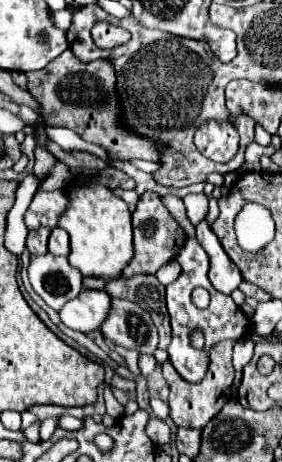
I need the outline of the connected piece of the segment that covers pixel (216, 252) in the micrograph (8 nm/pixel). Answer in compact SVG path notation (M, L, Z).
M206 217L196 225L196 239L210 257L210 281L212 281L212 285L220 293L230 295L242 283L242 275L240 275L240 269L230 261L230 257L222 249L220 241L214 235L214 231L210 229Z

